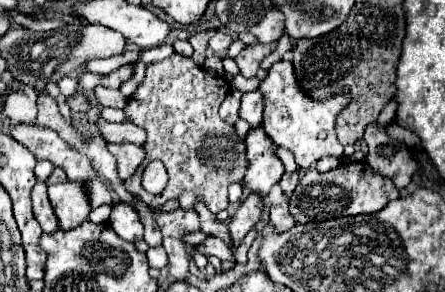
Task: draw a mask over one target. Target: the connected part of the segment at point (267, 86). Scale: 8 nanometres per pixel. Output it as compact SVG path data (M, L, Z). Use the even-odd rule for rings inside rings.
M280 60L274 64L266 78L260 84L262 94L266 94L266 110L264 110L264 122L262 128L266 134L282 148L290 150L302 170L308 170L310 164L318 162L322 156L336 156L340 158L344 154L344 146L336 138L336 116L342 108L350 104L350 94L334 94L324 100L316 100L310 94L306 94L296 80L294 66L290 60ZM326 132L326 138L320 140L318 134Z

